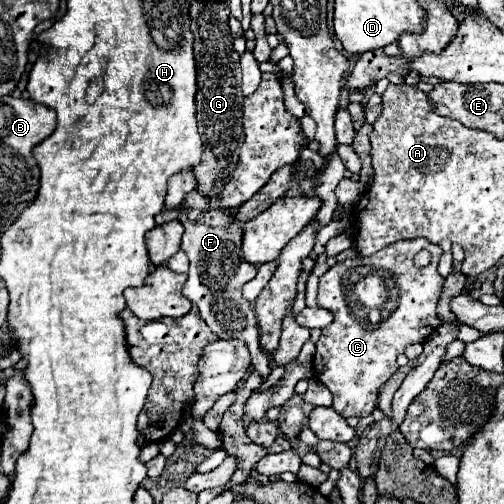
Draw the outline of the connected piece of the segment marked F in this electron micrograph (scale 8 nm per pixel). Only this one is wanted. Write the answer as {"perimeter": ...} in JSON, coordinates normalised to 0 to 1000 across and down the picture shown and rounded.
{"perimeter":[[[377,417],[377,433],[357,433],[369,460],[361,468],[361,496],[377,512],[373,560],[365,567],[365,587],[393,607],[401,635],[417,647],[417,655],[440,671],[472,671],[492,683],[500,702],[500,730],[520,746],[536,742],[532,710],[516,694],[512,679],[512,639],[504,631],[500,603],[480,591],[480,567],[496,560],[512,532],[492,524],[480,508],[480,468],[484,468],[484,437],[468,437],[448,417]]]}

